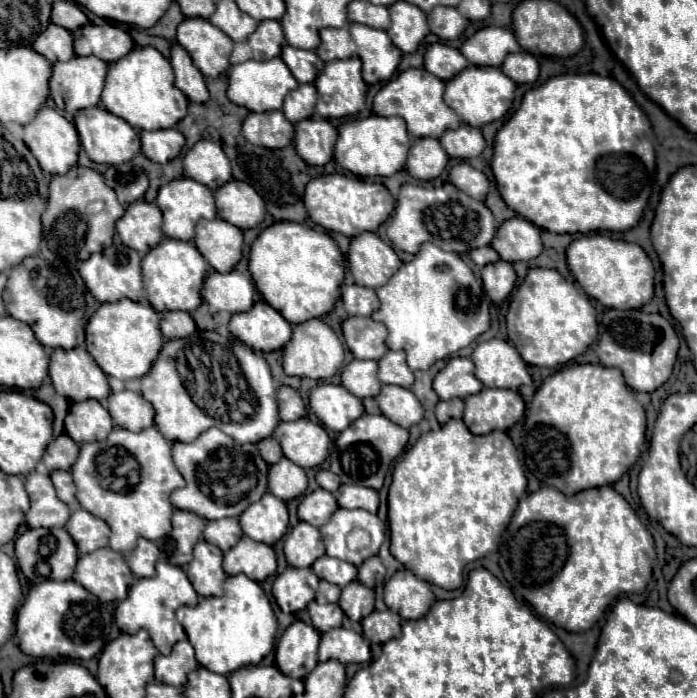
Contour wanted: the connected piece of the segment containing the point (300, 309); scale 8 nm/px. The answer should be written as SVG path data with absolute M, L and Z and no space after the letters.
M276 222L260 232L252 244L248 268L262 298L290 324L328 314L344 282L344 256L336 242L326 232L296 222Z

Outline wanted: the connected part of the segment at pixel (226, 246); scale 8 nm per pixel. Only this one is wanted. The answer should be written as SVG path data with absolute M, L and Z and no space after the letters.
M220 218L198 222L194 244L218 272L230 272L242 258L242 230Z

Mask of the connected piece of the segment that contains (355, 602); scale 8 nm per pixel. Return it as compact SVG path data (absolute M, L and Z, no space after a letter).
M354 580L342 588L338 604L352 622L360 622L362 618L366 618L366 614L374 610L374 592L366 588L362 582Z

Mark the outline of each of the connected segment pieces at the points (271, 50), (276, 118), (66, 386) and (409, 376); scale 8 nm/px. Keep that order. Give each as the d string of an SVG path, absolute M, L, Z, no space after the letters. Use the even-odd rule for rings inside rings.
M262 20L248 44L254 50L254 60L276 58L284 46L284 32L276 20Z
M280 110L268 112L250 112L242 124L244 138L254 146L264 148L284 148L294 138L294 126L284 118Z
M84 348L54 350L50 356L49 377L56 392L72 402L86 398L104 400L110 394L108 378Z
M390 350L378 364L378 380L382 384L396 384L402 388L410 388L414 384L414 372L406 364L406 354Z

